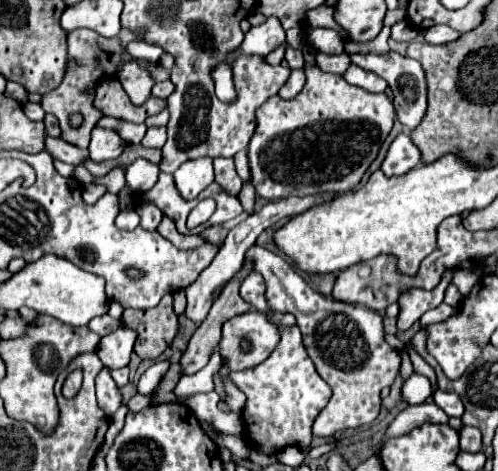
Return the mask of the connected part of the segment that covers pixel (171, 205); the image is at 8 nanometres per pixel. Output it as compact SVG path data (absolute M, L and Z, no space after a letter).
M160 171L156 185L150 191L144 193L136 193L134 195L136 203L152 203L156 205L166 217L170 217L176 223L176 229L180 233L190 233L190 229L186 227L186 217L192 211L192 207L196 207L198 199L194 201L184 201L174 185L172 175Z

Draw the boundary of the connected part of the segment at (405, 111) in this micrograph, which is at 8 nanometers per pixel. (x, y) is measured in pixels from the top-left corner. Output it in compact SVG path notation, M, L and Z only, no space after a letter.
M388 51L384 55L352 53L350 61L362 69L378 73L380 77L384 77L388 81L388 85L394 93L394 109L396 109L396 115L402 125L406 125L408 129L414 129L420 123L420 119L424 117L424 111L426 111L426 79L424 79L424 69L418 61L414 61L406 55L400 55L396 51Z

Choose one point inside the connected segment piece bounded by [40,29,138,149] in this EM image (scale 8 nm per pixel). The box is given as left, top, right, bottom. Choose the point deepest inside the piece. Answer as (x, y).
(90, 57)

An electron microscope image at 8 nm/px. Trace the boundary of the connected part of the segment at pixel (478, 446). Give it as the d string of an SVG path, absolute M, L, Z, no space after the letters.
M464 425L458 433L460 433L460 449L462 451L470 451L470 453L482 451L482 435L476 427Z

